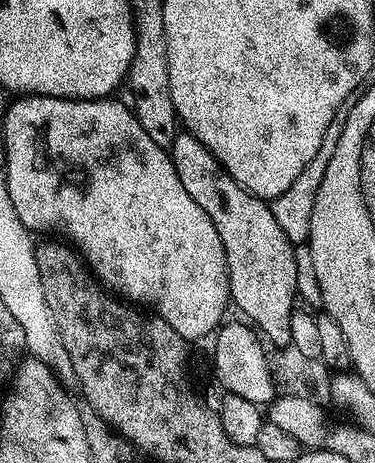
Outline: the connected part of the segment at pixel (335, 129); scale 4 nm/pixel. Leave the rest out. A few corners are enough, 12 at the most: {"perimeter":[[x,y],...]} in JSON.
{"perimeter":[[330,121],[322,145],[270,206],[296,247],[296,293],[322,308],[314,261],[304,245],[326,167],[342,137]]}

